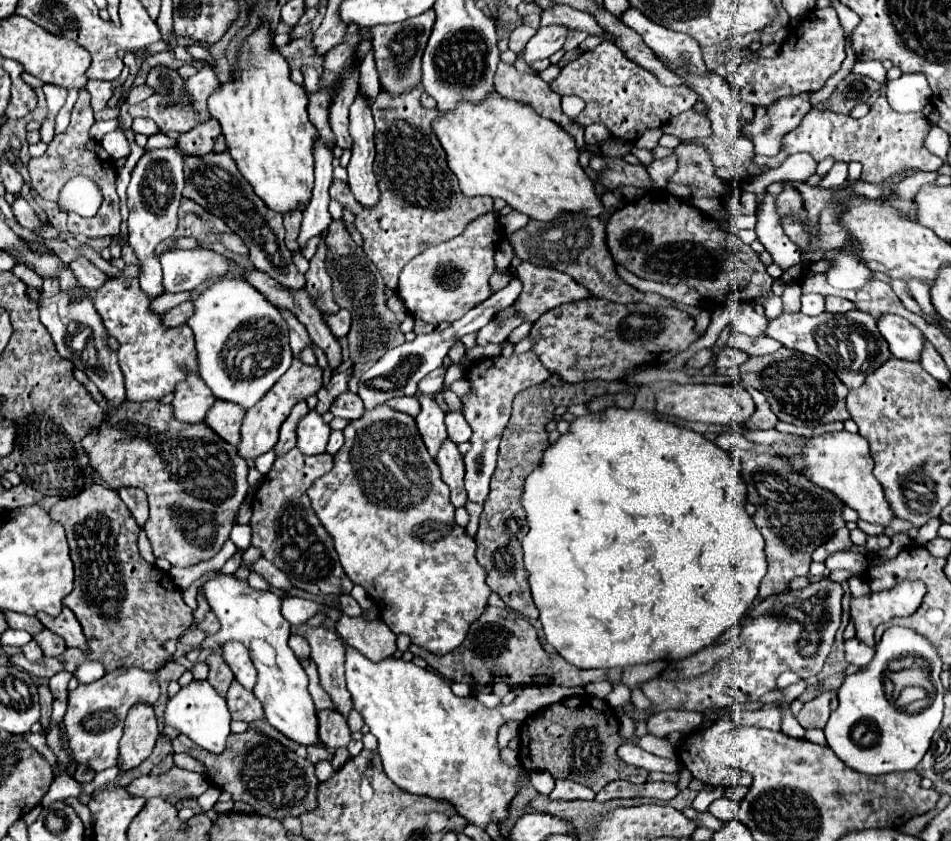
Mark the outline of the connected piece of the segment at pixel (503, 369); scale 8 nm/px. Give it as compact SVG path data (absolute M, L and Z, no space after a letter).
M530 350L526 354L520 356L494 356L494 358L484 358L484 360L476 360L470 364L466 378L472 384L472 394L462 396L464 402L464 418L472 428L472 448L466 452L464 462L466 462L466 490L468 490L468 498L472 502L486 502L488 494L490 494L490 476L494 474L496 468L496 454L498 454L498 444L500 444L500 436L504 426L510 420L512 414L512 400L516 398L518 392L536 386L538 382L544 382L544 378L548 378L550 372L544 370L544 366L538 362L536 354Z

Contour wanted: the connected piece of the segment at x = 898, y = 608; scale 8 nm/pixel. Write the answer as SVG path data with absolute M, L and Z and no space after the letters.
M900 582L890 590L882 590L882 592L870 592L866 596L860 598L852 598L850 602L850 620L854 622L856 628L856 636L866 642L868 646L874 646L874 630L878 624L890 622L896 616L910 616L922 602L926 594L926 588L922 582Z

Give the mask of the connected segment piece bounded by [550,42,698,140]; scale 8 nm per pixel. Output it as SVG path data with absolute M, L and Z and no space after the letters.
M600 42L594 50L564 66L560 76L550 82L550 88L556 94L580 96L586 102L586 108L574 118L578 124L602 122L616 138L624 140L636 140L650 128L662 128L670 118L690 110L698 100L698 94L688 86L662 86L652 72L624 58L622 50L612 42Z

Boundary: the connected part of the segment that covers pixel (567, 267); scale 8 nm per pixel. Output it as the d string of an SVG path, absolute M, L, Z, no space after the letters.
M562 212L558 218L540 222L530 220L524 228L516 230L510 240L514 246L514 252L520 260L528 260L536 266L554 268L558 272L564 272L572 276L576 282L580 282L590 294L596 298L606 298L612 302L644 302L650 306L674 306L674 300L664 298L654 292L640 292L632 286L628 286L614 270L614 260L610 256L608 244L604 242L604 230L606 222L600 216L588 216L584 212Z

